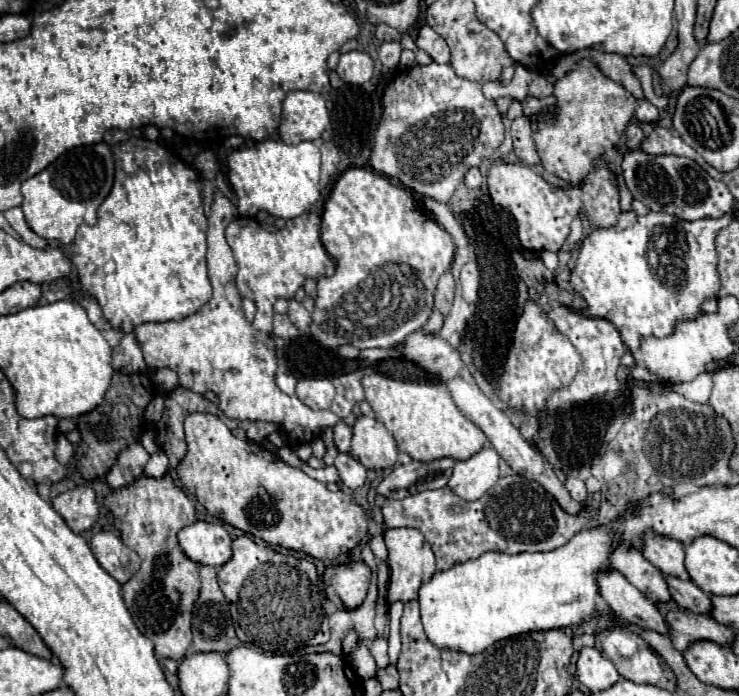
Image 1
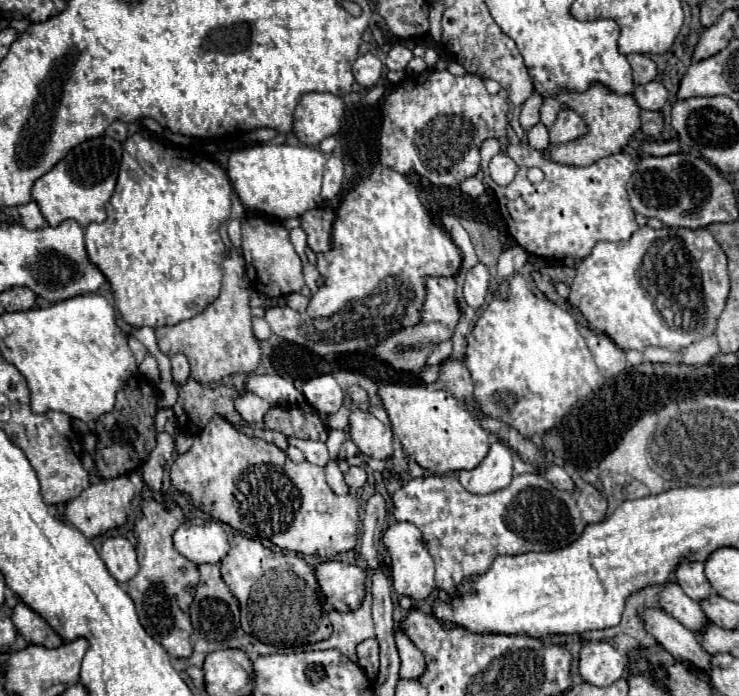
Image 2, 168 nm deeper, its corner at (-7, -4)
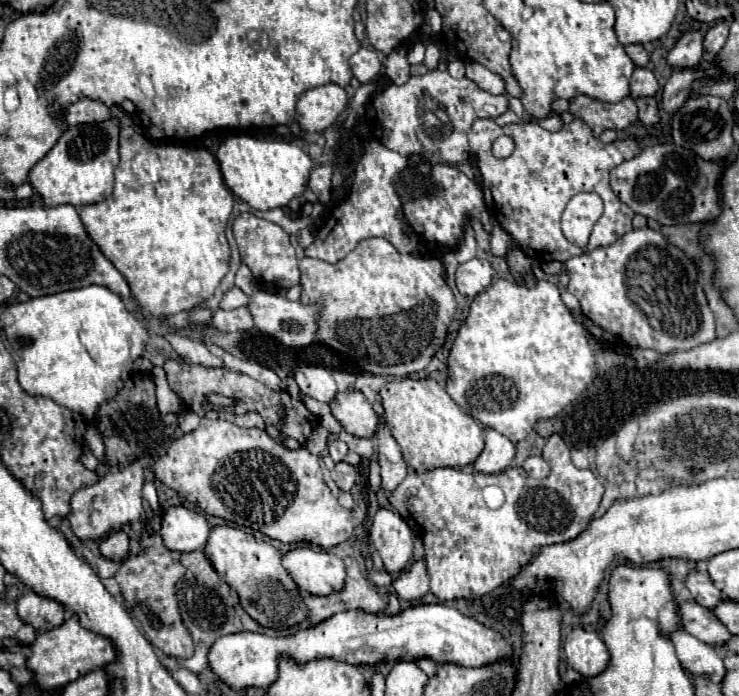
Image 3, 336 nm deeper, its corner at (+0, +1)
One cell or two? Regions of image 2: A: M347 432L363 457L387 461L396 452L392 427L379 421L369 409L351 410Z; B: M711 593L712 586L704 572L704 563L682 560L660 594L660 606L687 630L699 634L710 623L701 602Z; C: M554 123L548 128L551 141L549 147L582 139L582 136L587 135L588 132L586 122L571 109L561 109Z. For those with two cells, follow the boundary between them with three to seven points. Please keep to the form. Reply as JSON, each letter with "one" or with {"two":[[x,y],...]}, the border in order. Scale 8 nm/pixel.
{"A":"one","B":{"two":[[672,579],[692,599],[700,603]]},"C":"one"}

